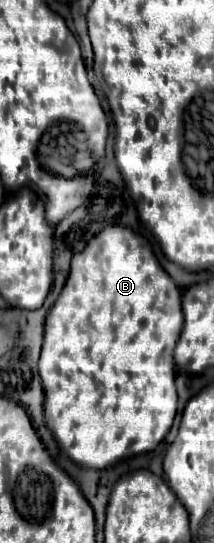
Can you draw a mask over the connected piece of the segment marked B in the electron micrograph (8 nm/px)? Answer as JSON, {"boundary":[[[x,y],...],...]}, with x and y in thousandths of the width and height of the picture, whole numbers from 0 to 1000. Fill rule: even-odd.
{"boundary":[[[509,414],[463,433],[444,433],[444,440],[425,440],[425,448],[407,448],[407,455],[379,466],[341,470],[322,514],[313,514],[276,551],[257,554],[238,573],[220,576],[210,624],[201,624],[201,643],[192,643],[192,657],[182,657],[182,691],[192,691],[192,702],[201,702],[201,716],[210,716],[210,750],[201,750],[210,779],[238,790],[238,797],[257,801],[276,823],[360,856],[388,856],[388,860],[416,860],[416,864],[491,864],[491,860],[528,856],[537,849],[556,849],[575,842],[696,834],[771,808],[771,801],[790,797],[790,790],[808,783],[818,753],[827,753],[808,643],[818,643],[846,602],[855,602],[846,536],[808,521],[808,514],[762,499],[762,492],[743,488],[734,473],[706,462],[706,451],[696,451],[696,444],[678,436],[621,429],[593,418]]]}

